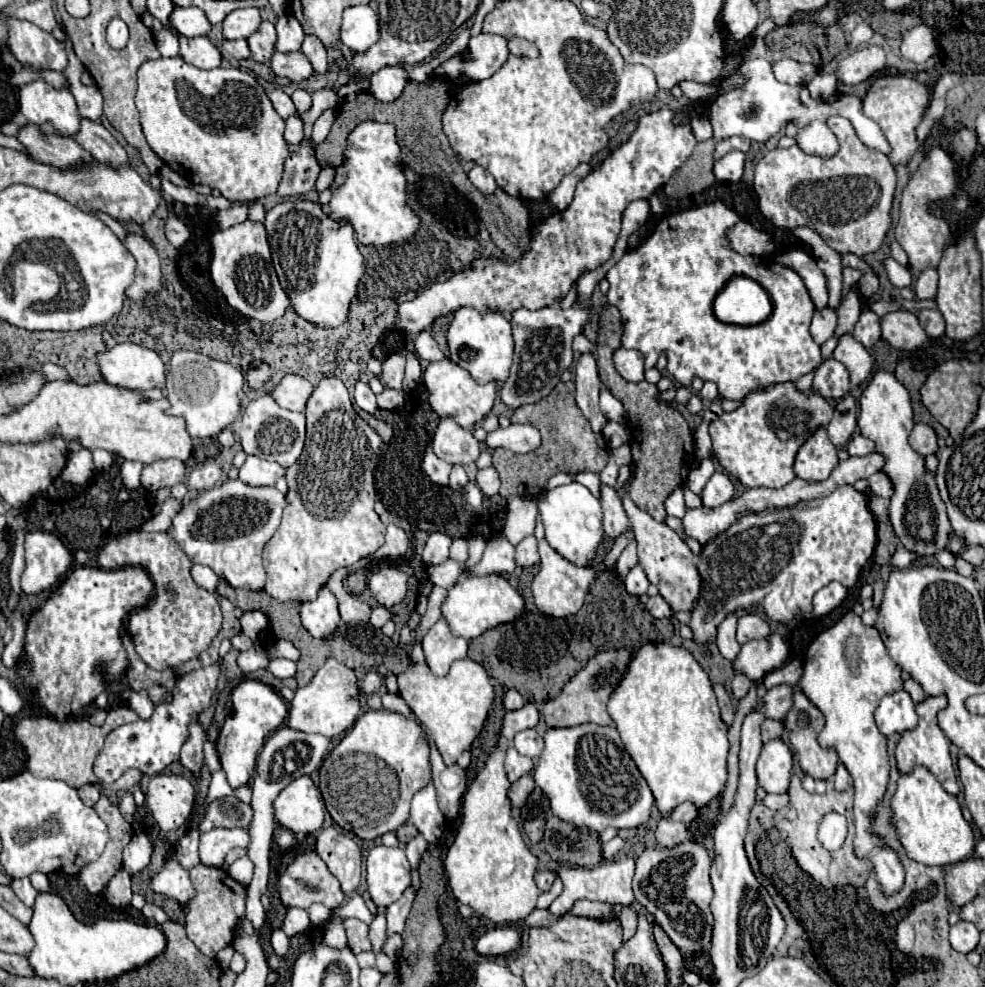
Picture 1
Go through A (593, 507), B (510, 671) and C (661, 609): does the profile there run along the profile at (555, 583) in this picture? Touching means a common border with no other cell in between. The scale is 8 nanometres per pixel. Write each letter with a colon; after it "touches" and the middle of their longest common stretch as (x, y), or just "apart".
A: touches (565, 558)
B: touches (580, 608)
C: apart

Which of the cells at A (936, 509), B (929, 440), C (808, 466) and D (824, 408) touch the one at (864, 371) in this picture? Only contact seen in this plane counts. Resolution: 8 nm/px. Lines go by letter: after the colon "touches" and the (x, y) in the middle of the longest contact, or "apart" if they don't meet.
A: touches (868, 380)
B: apart
C: apart
D: apart

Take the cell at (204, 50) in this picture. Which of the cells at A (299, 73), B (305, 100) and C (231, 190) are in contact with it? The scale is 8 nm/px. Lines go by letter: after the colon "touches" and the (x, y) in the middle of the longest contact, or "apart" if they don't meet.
A: apart
B: apart
C: touches (198, 66)

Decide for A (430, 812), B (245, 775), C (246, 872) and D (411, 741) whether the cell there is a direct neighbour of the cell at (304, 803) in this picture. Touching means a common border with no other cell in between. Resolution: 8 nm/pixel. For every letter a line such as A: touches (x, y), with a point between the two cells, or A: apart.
A: apart
B: apart
C: apart
D: touches (321, 798)

